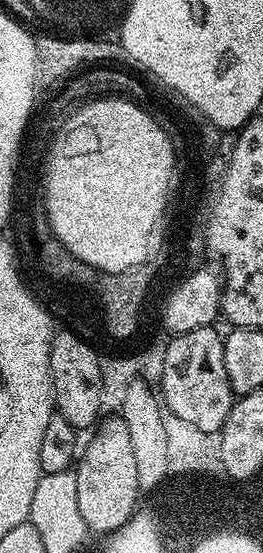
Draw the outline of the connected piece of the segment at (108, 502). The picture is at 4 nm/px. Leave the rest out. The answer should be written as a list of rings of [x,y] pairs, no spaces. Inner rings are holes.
[[[121,417],[106,419],[95,428],[96,436],[89,441],[85,451],[83,448],[74,467],[78,483],[79,512],[82,513],[82,520],[89,532],[97,531],[100,537],[125,525],[142,499],[138,485],[137,459],[134,458],[133,443],[130,441],[126,421]]]

